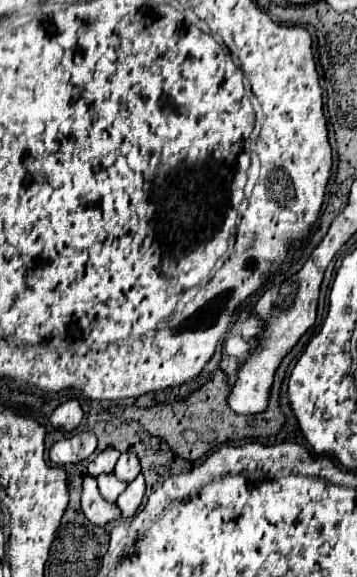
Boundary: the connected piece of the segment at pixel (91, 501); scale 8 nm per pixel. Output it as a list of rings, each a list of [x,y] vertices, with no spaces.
[[[86,476],[84,478],[84,490],[82,490],[82,510],[86,514],[86,518],[94,524],[94,526],[106,526],[112,520],[120,518],[120,510],[116,504],[106,502],[98,488],[96,488],[96,478]]]

